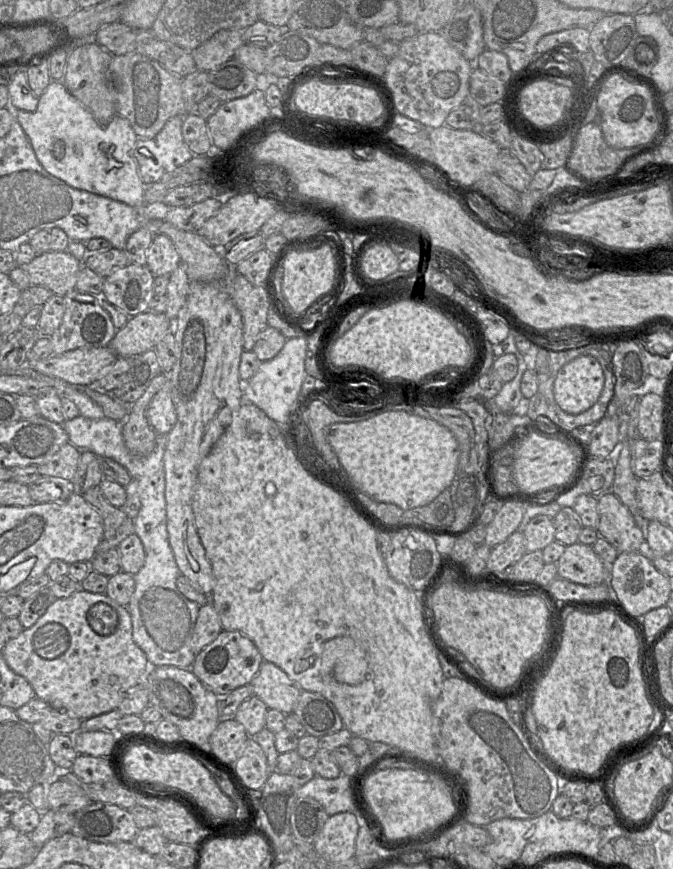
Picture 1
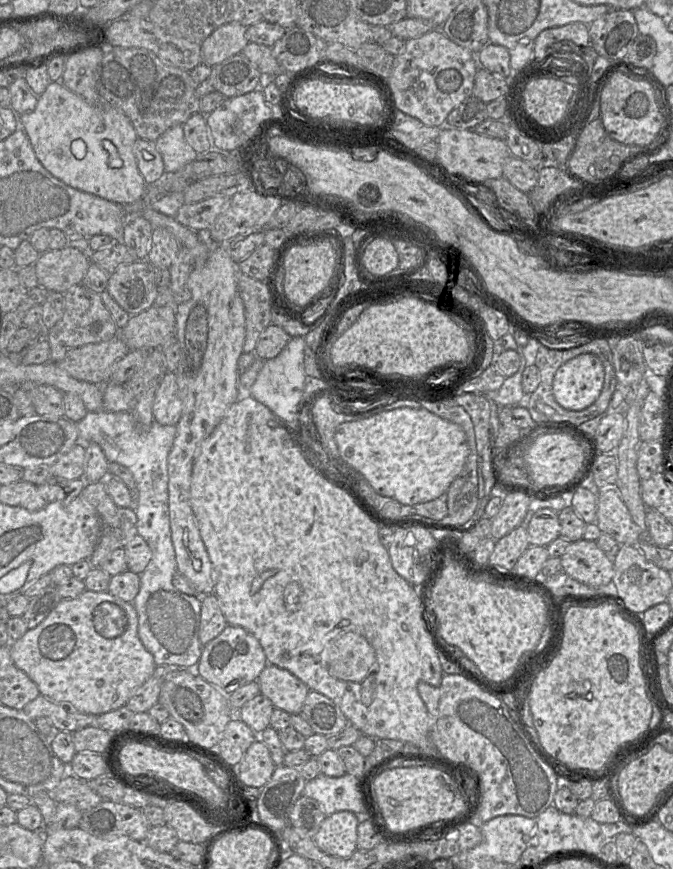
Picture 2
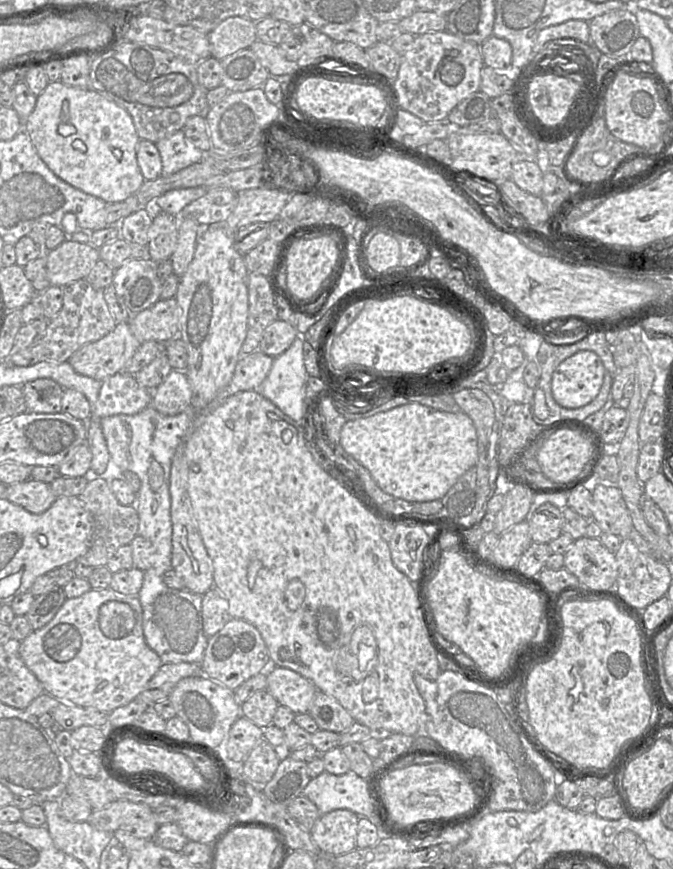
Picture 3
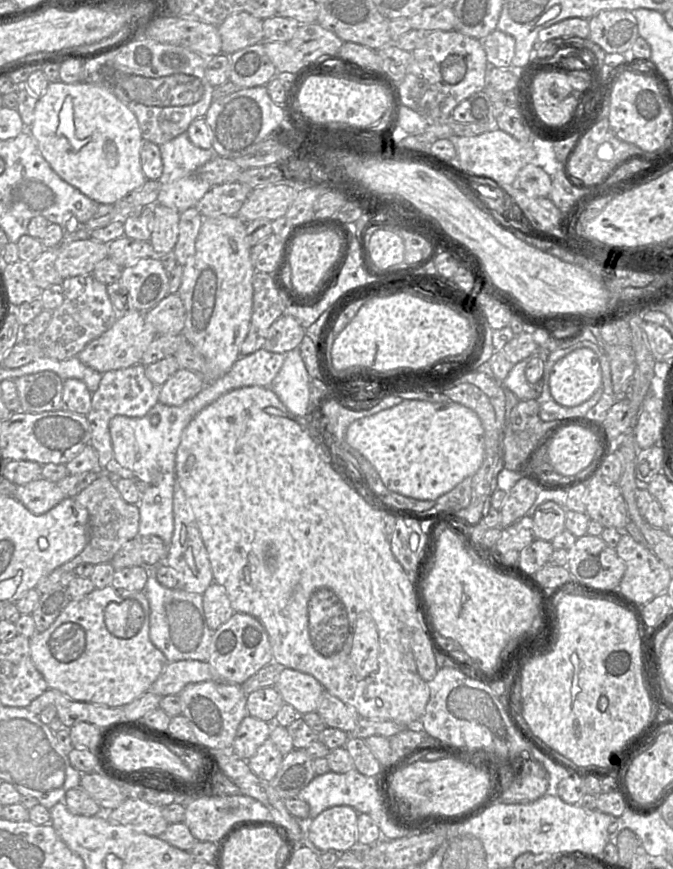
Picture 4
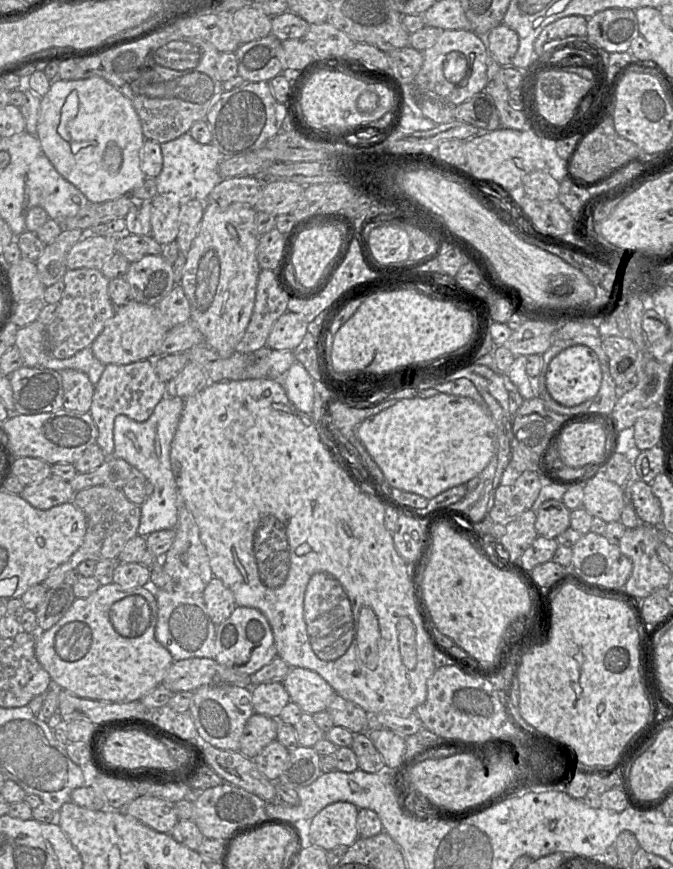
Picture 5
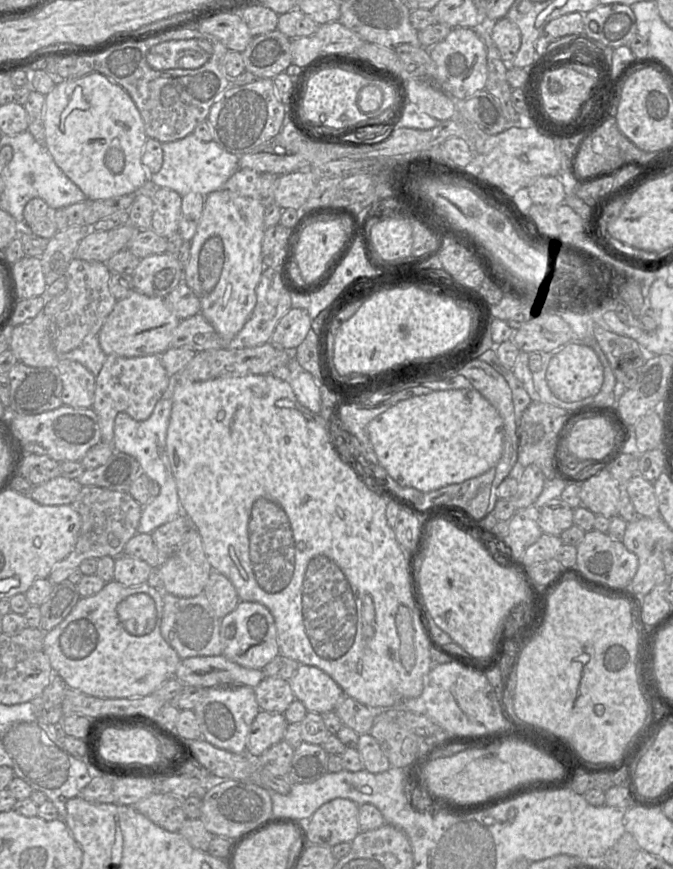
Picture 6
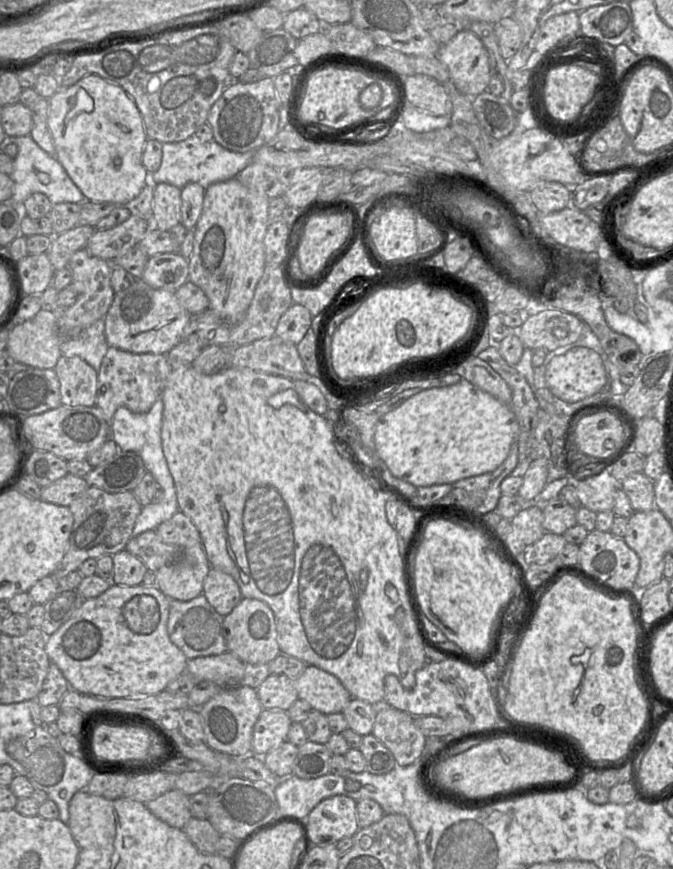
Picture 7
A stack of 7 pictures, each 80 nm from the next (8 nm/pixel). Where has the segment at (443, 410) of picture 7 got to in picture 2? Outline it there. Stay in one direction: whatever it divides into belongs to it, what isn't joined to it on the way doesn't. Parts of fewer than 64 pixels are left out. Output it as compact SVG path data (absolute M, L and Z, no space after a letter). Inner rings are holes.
M397 408L342 423L336 428L335 441L341 459L361 473L377 493L405 505L426 503L446 493L469 456L469 443L463 428L425 408Z

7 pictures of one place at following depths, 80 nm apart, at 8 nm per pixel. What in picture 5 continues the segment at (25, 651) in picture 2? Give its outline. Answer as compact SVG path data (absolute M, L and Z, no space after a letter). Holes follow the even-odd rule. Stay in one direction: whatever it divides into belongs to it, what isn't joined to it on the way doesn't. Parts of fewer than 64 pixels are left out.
M114 582L100 587L86 598L76 598L65 615L50 629L37 633L35 653L49 673L54 686L78 697L128 703L160 685L174 660L169 651L156 639L158 619L156 591L150 585L124 589Z

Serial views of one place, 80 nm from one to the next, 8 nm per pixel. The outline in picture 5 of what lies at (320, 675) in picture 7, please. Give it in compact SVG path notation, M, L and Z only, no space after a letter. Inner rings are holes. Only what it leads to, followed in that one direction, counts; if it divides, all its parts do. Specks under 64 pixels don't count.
M301 667L291 668L282 683L290 701L311 715L326 711L335 693L318 673Z

